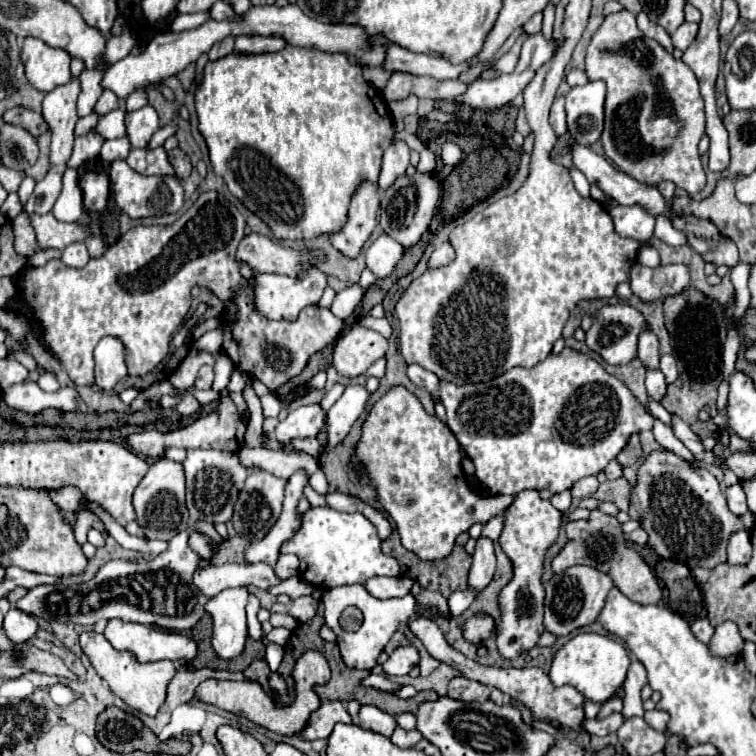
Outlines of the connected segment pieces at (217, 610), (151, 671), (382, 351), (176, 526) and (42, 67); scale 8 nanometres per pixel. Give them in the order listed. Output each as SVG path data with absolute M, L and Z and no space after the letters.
M244 587L224 589L206 603L206 611L214 619L212 647L222 659L234 659L244 651L248 641L246 603L248 591Z
M94 631L80 635L80 647L88 655L96 673L110 685L114 695L118 695L128 707L132 707L148 717L154 717L158 713L158 709L166 701L166 687L172 681L172 677L176 675L176 667L172 661L138 663L136 657L132 657L130 653L124 653L124 651L116 651L104 635L94 633Z
M354 325L346 335L342 335L334 347L334 367L336 371L346 377L354 379L364 375L366 369L382 359L388 351L388 341L362 325Z
M158 459L154 465L150 465L144 479L138 483L134 491L134 509L136 509L136 521L142 527L144 535L148 539L160 539L170 541L176 533L184 531L188 527L188 509L184 505L184 469L182 463Z
M26 37L22 43L22 63L28 81L40 91L52 91L66 85L70 75L72 57L64 49L54 49L40 39Z

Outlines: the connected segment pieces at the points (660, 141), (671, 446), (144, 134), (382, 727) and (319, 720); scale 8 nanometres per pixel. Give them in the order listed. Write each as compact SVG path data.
M622 9L608 15L592 37L586 51L586 75L590 81L604 79L608 85L602 145L614 165L640 183L658 185L660 181L672 181L690 195L704 189L706 175L698 155L698 141L704 135L704 99L696 75L682 59L674 59L662 45L644 37L636 25L636 17Z
M656 421L656 423L654 423L652 433L654 433L654 439L656 439L664 449L668 449L668 451L672 451L672 453L684 457L686 461L696 461L696 457L674 437L672 429L670 429L668 425L664 425L662 421Z
M152 105L126 113L126 131L132 147L146 147L150 137L158 131L158 113Z
M362 705L360 709L360 727L366 731L374 731L380 733L384 737L390 737L394 727L396 727L396 719L392 715L388 715L386 711L374 707L374 705Z
M322 701L320 709L312 713L306 729L300 733L302 739L328 739L336 723L352 723L348 711L342 707L340 701Z

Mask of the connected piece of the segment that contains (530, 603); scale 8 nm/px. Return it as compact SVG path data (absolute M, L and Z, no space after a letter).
M528 489L518 493L516 501L502 513L506 523L500 535L500 547L514 563L514 579L502 589L498 601L502 609L502 623L498 629L496 647L502 659L516 659L518 655L530 651L540 635L544 633L542 617L544 617L544 583L540 581L542 575L542 559L546 549L556 541L562 513L552 507L550 501L540 499L538 491Z

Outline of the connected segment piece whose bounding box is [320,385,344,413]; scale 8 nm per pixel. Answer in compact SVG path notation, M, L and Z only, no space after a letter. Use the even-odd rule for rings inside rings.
M334 385L334 387L324 395L324 399L320 401L320 407L322 407L324 413L327 413L328 409L338 401L338 397L342 395L342 391L344 391L344 385Z

